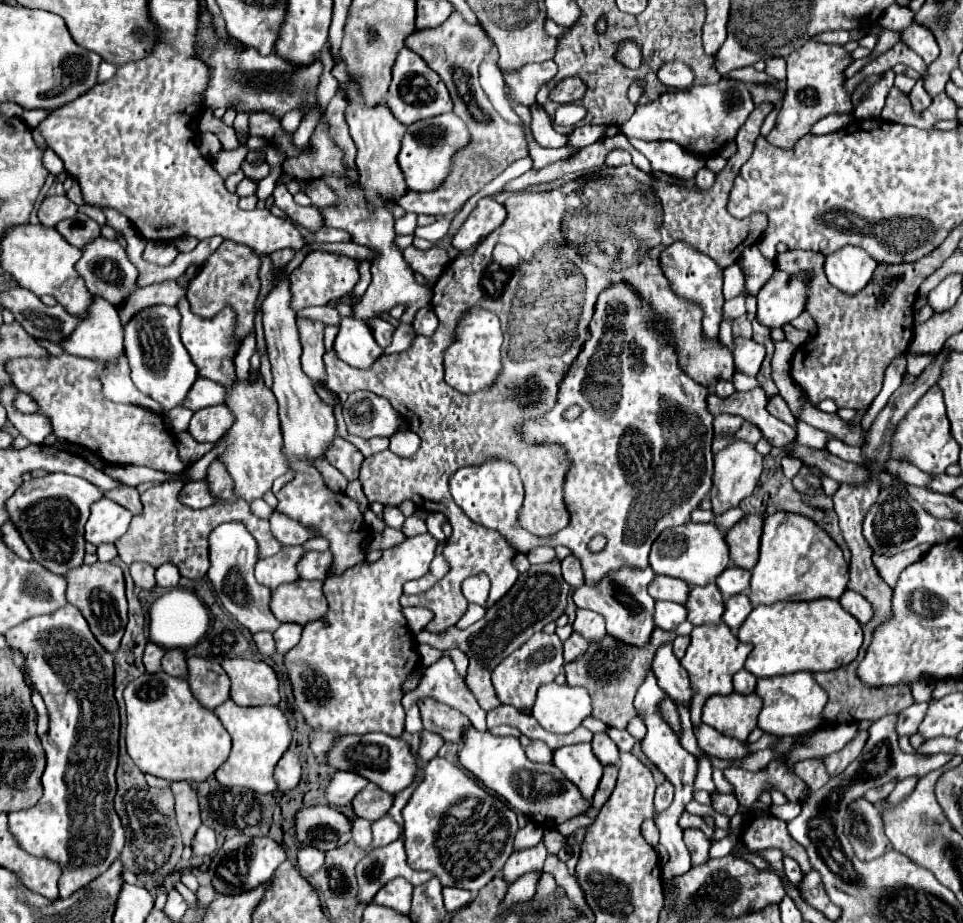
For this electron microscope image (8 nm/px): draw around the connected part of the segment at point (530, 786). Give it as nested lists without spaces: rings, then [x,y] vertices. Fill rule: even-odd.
[[[467,726],[463,732],[463,748],[459,750],[459,762],[489,790],[503,796],[513,810],[529,816],[533,822],[539,822],[545,828],[555,828],[555,824],[585,814],[591,806],[577,786],[559,772],[559,768],[553,764],[537,764],[527,760],[519,738],[493,736],[491,732],[479,732],[473,726]]]

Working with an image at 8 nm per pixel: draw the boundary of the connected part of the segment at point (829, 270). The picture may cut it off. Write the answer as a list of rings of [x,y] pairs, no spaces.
[[[845,246],[833,256],[825,258],[827,280],[835,288],[851,296],[861,292],[869,284],[875,268],[877,262],[871,256],[867,256],[865,250],[855,246]]]

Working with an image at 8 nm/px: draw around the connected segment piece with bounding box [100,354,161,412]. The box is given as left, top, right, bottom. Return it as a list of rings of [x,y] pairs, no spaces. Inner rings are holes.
[[[125,354],[119,356],[117,362],[111,362],[111,366],[101,369],[102,392],[107,400],[111,402],[121,402],[121,404],[135,404],[135,406],[143,406],[149,408],[153,412],[161,412],[161,406],[155,404],[151,398],[143,396],[143,392],[139,392],[135,388],[135,384],[129,378],[129,364]]]

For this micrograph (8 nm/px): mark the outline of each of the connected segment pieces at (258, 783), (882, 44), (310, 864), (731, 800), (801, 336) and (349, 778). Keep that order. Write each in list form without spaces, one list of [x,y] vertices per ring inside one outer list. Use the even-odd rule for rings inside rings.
[[[227,700],[219,708],[215,708],[215,714],[233,740],[233,750],[227,762],[217,768],[215,778],[223,786],[243,786],[263,794],[275,792],[277,784],[273,778],[273,770],[291,744],[291,728],[285,714],[277,706],[243,708],[243,706],[237,706],[233,700]]]
[[[881,28],[881,36],[879,36],[879,42],[877,42],[877,46],[875,46],[873,54],[871,54],[871,60],[873,60],[875,56],[881,56],[881,52],[891,50],[897,42],[899,42],[899,32],[891,32],[891,30]]]
[[[303,848],[303,850],[299,850],[299,870],[301,870],[301,874],[305,874],[305,876],[309,876],[309,874],[313,874],[313,872],[317,872],[319,868],[323,868],[323,864],[325,864],[325,854],[323,852],[319,852],[317,848]]]
[[[715,794],[713,798],[711,798],[711,804],[713,804],[713,808],[717,810],[717,812],[721,812],[721,814],[725,814],[725,816],[733,816],[735,812],[737,812],[737,808],[739,808],[739,804],[737,804],[737,800],[735,800],[735,796],[733,794]]]
[[[785,324],[783,330],[785,330],[787,340],[789,340],[791,344],[795,344],[795,346],[799,346],[799,344],[803,344],[803,342],[809,340],[809,332],[805,332],[805,330],[797,330],[797,328],[793,328],[791,324]]]
[[[337,772],[335,778],[329,782],[325,796],[327,802],[333,806],[345,806],[353,800],[353,796],[357,796],[365,786],[369,784],[367,778],[359,776],[357,772]]]

